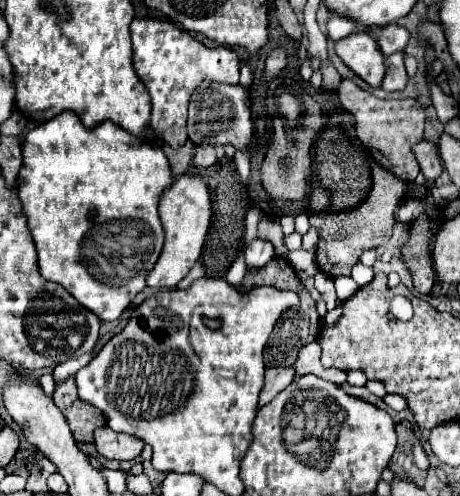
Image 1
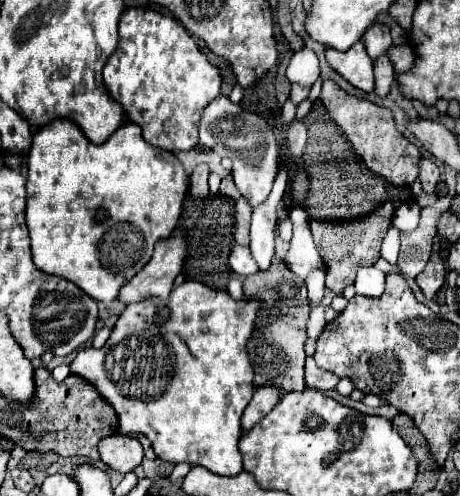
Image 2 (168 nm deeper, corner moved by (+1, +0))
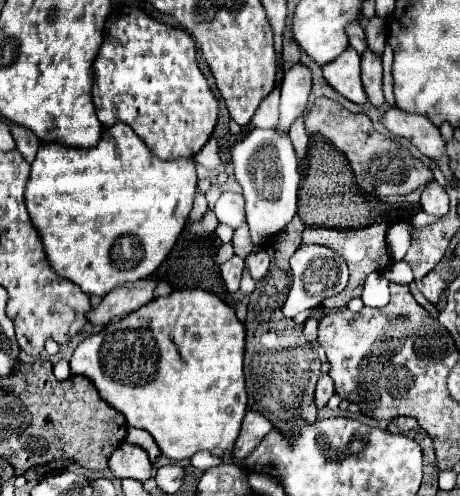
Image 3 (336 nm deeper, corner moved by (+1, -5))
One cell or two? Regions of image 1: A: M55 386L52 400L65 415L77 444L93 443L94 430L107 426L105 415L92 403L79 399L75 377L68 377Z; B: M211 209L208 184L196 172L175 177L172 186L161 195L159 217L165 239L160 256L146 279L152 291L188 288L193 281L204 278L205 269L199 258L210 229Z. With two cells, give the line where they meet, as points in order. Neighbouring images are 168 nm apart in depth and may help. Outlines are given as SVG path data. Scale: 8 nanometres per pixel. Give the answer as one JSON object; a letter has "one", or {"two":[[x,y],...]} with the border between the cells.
{"A":"one","B":{"two":[[198,262],[176,284],[177,287]]}}

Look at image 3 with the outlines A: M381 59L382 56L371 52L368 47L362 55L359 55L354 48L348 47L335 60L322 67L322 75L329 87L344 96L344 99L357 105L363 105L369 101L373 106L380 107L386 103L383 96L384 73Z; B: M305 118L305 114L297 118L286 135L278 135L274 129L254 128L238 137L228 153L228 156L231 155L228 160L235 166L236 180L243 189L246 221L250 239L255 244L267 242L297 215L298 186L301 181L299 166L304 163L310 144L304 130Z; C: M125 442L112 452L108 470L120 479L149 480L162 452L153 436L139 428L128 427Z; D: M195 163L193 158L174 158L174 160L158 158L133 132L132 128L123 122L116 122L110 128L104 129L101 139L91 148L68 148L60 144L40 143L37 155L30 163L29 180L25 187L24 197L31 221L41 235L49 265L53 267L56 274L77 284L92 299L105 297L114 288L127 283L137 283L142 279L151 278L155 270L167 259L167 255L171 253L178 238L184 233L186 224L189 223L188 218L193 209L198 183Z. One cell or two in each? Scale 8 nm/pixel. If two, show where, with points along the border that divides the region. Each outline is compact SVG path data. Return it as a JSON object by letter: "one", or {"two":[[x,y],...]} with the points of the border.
{"A":{"two":[[361,55],[359,62],[360,82],[368,100]]},"B":{"two":[[287,134],[294,150],[299,165]]},"C":{"two":[[125,441],[140,445],[146,451],[152,463]]},"D":"one"}

